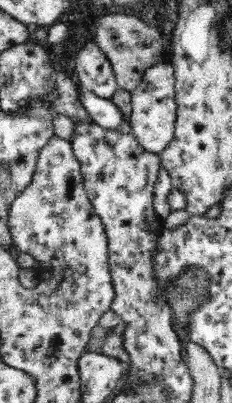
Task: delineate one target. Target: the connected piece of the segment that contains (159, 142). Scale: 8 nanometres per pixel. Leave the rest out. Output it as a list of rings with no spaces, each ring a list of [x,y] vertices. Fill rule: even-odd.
[[[162,62],[151,66],[145,72],[141,84],[132,93],[131,133],[136,140],[150,152],[160,155],[174,136],[176,120],[175,79],[174,69],[169,62]]]

